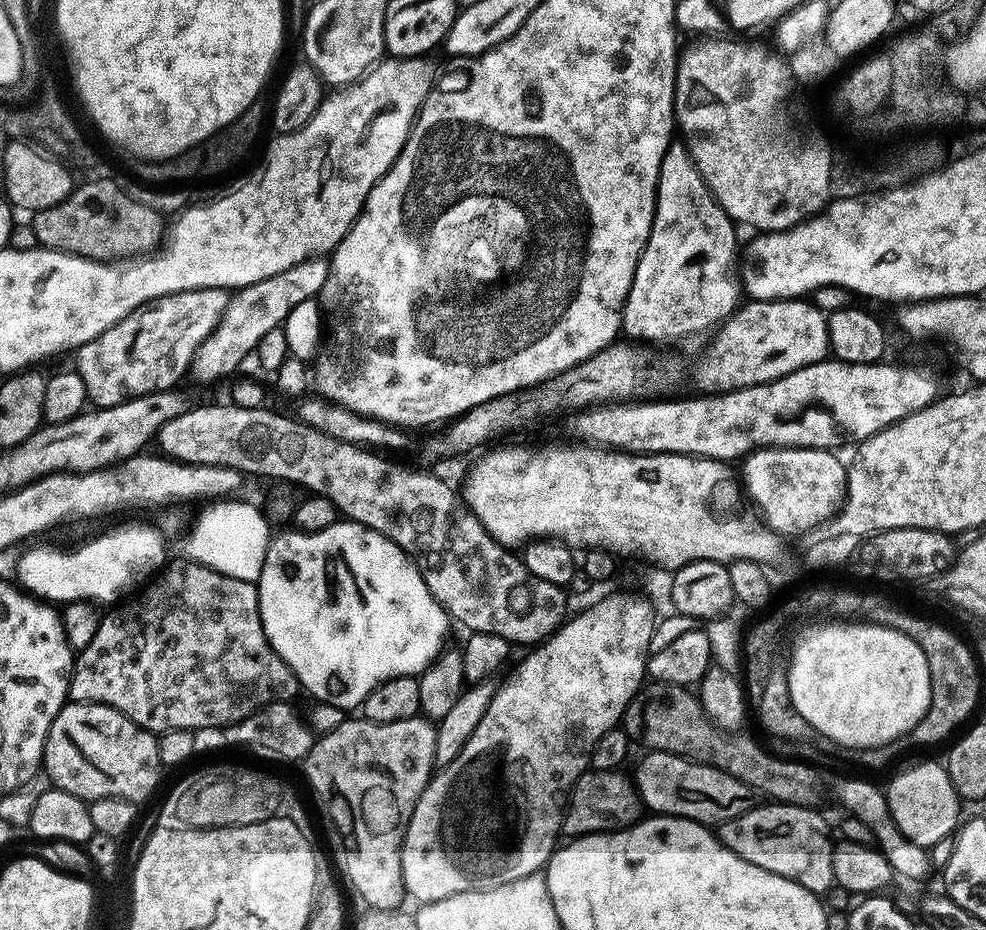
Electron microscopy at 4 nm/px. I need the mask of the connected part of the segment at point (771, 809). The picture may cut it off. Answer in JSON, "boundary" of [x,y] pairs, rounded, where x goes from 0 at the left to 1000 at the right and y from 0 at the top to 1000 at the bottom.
{"boundary":[[[794,862],[776,866],[776,869],[764,867],[748,880],[729,887],[730,906],[773,935],[801,944],[823,959],[839,960],[847,947],[844,926],[846,903],[840,900],[839,884],[830,874],[823,873],[819,867]]]}

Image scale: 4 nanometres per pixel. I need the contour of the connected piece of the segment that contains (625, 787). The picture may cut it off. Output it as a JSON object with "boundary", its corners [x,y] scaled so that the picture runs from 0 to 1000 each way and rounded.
{"boundary":[[[593,828],[588,832],[584,842],[579,846],[574,856],[574,868],[570,873],[570,895],[573,900],[587,901],[601,899],[604,895],[619,895],[627,890],[635,890],[638,886],[644,886],[651,877],[651,866],[645,855],[640,838],[635,839],[628,834],[629,830]]]}

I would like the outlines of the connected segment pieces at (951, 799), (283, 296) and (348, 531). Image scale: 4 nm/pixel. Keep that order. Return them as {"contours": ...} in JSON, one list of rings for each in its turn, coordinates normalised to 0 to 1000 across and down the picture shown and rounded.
{"contours":[[[[956,820],[929,822],[911,831],[905,844],[900,844],[899,855],[909,890],[920,903],[944,910],[952,903],[962,902],[971,894],[976,865]]],[[[317,277],[308,280],[302,286],[290,290],[286,295],[278,295],[252,310],[244,310],[234,319],[231,332],[223,344],[218,356],[207,366],[195,386],[194,403],[211,411],[231,404],[247,386],[259,380],[262,368],[274,355],[285,352],[292,343],[294,333],[302,329],[302,325],[324,319],[327,308],[333,304],[335,284],[332,278]]],[[[342,561],[334,568],[327,568],[323,572],[288,572],[276,581],[272,595],[268,598],[268,608],[264,611],[264,667],[268,670],[268,680],[272,683],[275,697],[295,716],[297,725],[304,730],[305,741],[313,744],[317,754],[334,757],[340,761],[356,763],[364,762],[369,752],[387,733],[401,727],[422,727],[429,724],[430,719],[446,704],[451,696],[450,683],[454,680],[456,663],[450,653],[436,639],[432,626],[428,622],[426,611],[420,605],[419,599],[400,583],[396,583],[387,574],[383,574],[370,563],[360,561]]]]}

